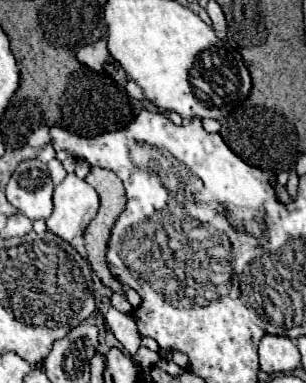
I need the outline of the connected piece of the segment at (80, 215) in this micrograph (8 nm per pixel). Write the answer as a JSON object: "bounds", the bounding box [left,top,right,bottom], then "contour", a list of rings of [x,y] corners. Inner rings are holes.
{"bounds":[47,173,99,241],"contour":[[[69,173],[53,193],[53,213],[47,219],[47,229],[65,241],[83,235],[89,221],[95,217],[99,197],[89,183]]]}

